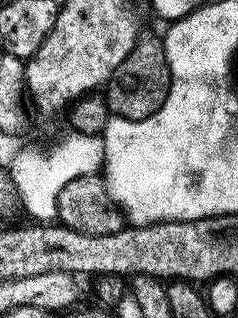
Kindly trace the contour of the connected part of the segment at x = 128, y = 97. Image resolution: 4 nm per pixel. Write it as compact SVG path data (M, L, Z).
M144 30L139 33L133 50L125 54L125 62L113 70L105 85L107 110L112 117L121 120L144 120L163 105L167 91L171 88L171 71L165 54L163 36Z

